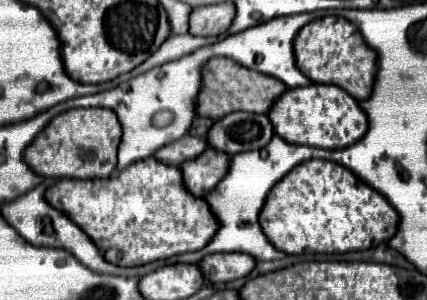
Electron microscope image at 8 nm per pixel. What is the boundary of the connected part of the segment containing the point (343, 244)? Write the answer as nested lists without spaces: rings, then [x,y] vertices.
[[[307,160],[269,192],[259,224],[273,246],[287,254],[343,254],[391,240],[399,226],[399,214],[383,194],[359,182],[341,164]]]

